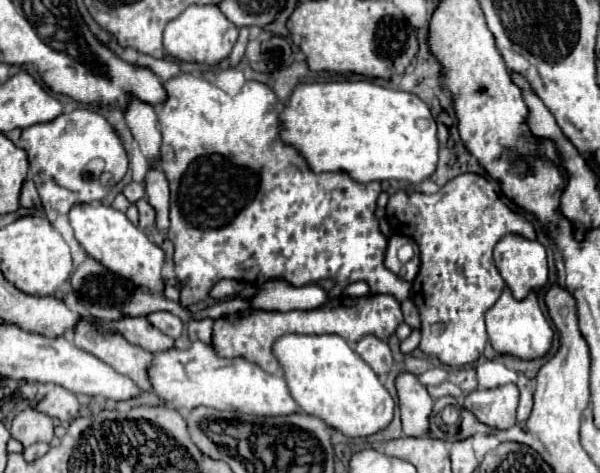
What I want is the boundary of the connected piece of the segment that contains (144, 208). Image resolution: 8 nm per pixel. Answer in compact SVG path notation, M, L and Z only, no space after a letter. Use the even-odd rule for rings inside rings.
M142 197L136 205L138 205L138 211L140 211L140 227L146 229L146 227L154 225L154 221L156 221L156 211L154 211L154 207L148 203L148 199Z

